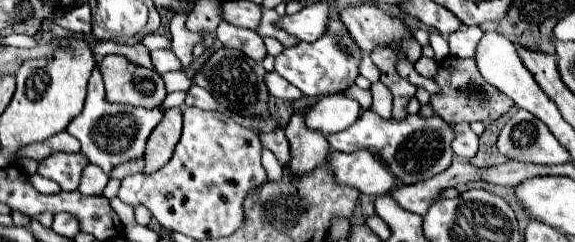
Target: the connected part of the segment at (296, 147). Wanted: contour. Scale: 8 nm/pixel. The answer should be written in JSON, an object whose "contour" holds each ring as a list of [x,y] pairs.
{"contour":[[[302,112],[294,114],[286,126],[286,138],[290,142],[290,160],[288,160],[288,170],[290,176],[302,176],[312,170],[316,170],[320,164],[326,162],[326,156],[330,152],[330,144],[326,142],[326,136],[306,130],[302,122]]]}

